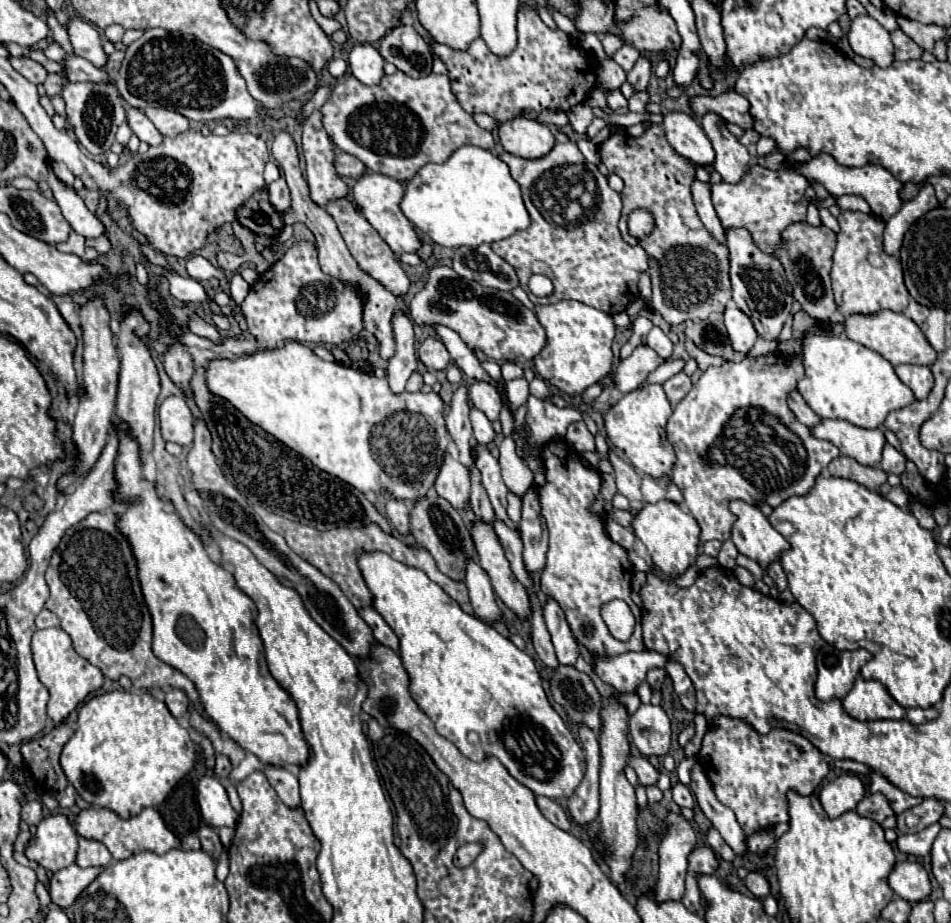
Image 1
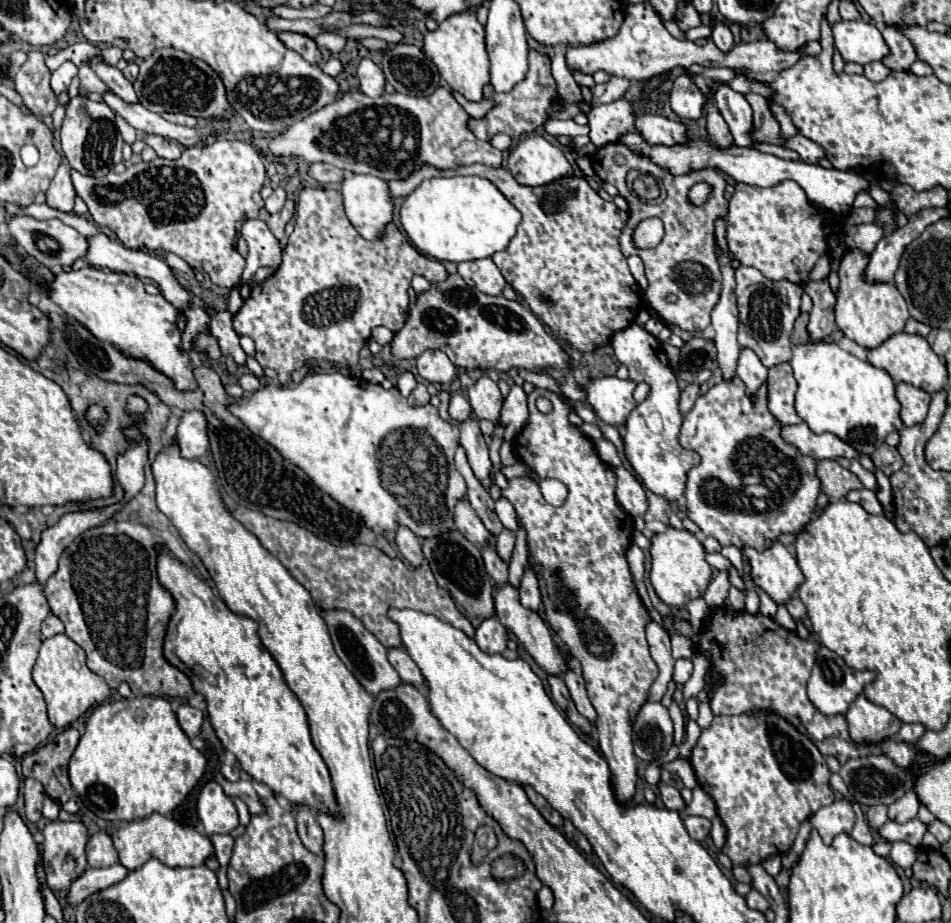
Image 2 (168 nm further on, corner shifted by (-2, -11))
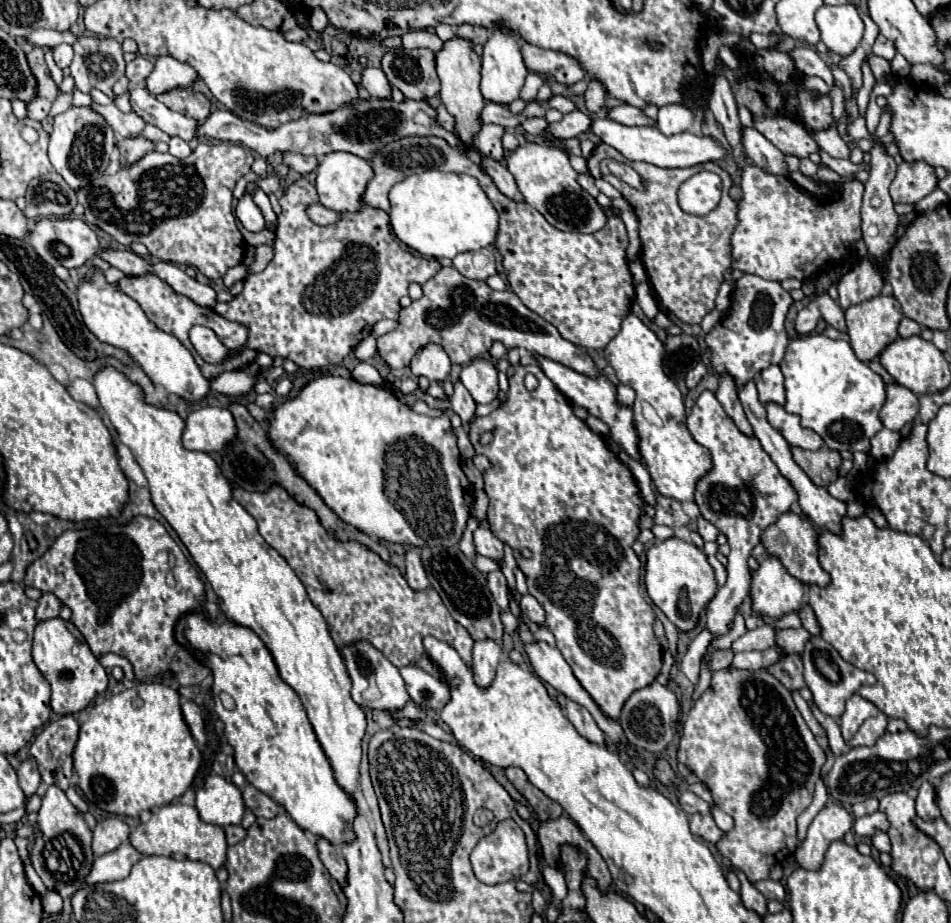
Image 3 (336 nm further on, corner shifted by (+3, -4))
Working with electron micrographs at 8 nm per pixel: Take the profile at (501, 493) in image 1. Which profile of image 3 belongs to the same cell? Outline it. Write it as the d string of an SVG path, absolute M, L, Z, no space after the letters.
M462 381L454 383L454 395L450 397L450 403L452 403L452 409L460 415L464 425L468 425L474 419L476 403L472 401L472 395L468 393L468 389L464 389Z

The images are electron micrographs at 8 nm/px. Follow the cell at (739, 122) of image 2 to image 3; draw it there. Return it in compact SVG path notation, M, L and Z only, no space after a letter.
M744 129L742 143L744 143L744 151L746 151L748 159L756 167L760 167L760 169L764 169L766 173L772 173L772 175L788 175L784 153L780 153L780 149L776 149L756 129Z

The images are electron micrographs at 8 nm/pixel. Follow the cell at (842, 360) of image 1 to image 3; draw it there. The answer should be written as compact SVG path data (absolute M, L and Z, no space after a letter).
M820 333L796 337L788 343L780 369L782 369L784 385L786 385L784 409L788 413L798 413L802 419L802 427L808 427L814 433L818 433L828 449L834 449L840 453L844 451L870 453L870 439L882 429L878 413L886 401L886 383L866 363L856 359L846 339L830 339Z

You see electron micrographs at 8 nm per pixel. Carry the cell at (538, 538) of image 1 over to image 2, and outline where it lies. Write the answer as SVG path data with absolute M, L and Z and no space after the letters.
M529 564L525 574L523 574L523 580L521 580L521 586L519 586L519 594L521 594L521 604L529 610L539 610L541 606L541 592L539 592L539 580L537 580L537 574L533 572L533 566Z

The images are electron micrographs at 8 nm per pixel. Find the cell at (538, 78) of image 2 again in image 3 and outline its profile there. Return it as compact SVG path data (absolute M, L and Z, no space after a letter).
M482 125L482 129L476 135L474 145L484 153L484 157L492 157L494 161L504 159L504 149L502 149L502 135L504 127L500 125Z

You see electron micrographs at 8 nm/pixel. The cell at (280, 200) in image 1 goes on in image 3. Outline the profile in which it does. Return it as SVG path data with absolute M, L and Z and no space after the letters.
M268 175L268 177L260 179L260 181L256 181L256 187L264 189L266 193L274 193L280 187L280 179L276 175Z

